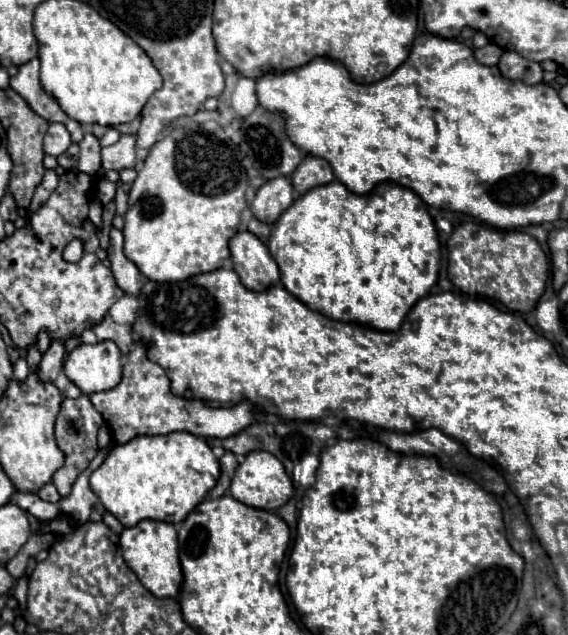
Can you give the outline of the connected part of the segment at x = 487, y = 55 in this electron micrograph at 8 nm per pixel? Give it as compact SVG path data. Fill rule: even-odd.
M488 43L482 49L474 49L474 55L476 55L476 61L482 65L496 65L500 55L502 55L502 49L494 43Z

